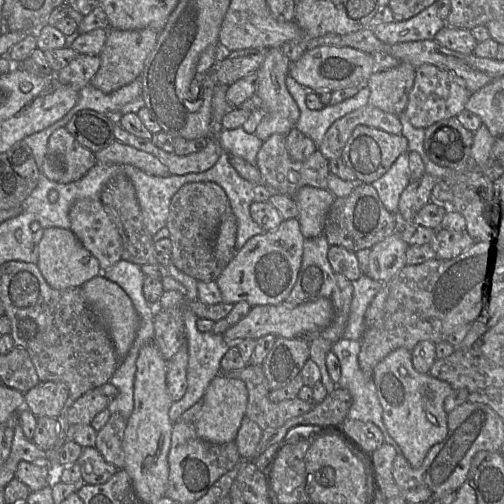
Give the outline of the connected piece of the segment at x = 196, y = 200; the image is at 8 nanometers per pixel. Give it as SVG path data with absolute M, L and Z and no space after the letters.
M213 182L184 184L171 199L166 228L172 244L172 262L197 282L216 281L225 268L213 254L213 240L223 216L230 212L232 209L225 191Z

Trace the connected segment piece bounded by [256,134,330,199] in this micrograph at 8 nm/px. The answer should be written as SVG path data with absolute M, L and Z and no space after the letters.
M283 134L271 135L263 141L257 154L256 167L264 180L264 185L270 188L273 194L286 195L293 199L296 192L304 186L328 189L329 160L316 151L305 161L294 161L288 154L286 137Z

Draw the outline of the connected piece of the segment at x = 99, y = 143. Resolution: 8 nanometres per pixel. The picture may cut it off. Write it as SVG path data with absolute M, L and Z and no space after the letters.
M83 110L65 128L82 146L97 153L115 141L114 126L115 122L107 114Z

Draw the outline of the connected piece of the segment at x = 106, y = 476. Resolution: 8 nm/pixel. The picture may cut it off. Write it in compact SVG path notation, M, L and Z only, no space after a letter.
M83 447L77 464L81 470L82 481L91 485L107 482L118 471L94 447Z

